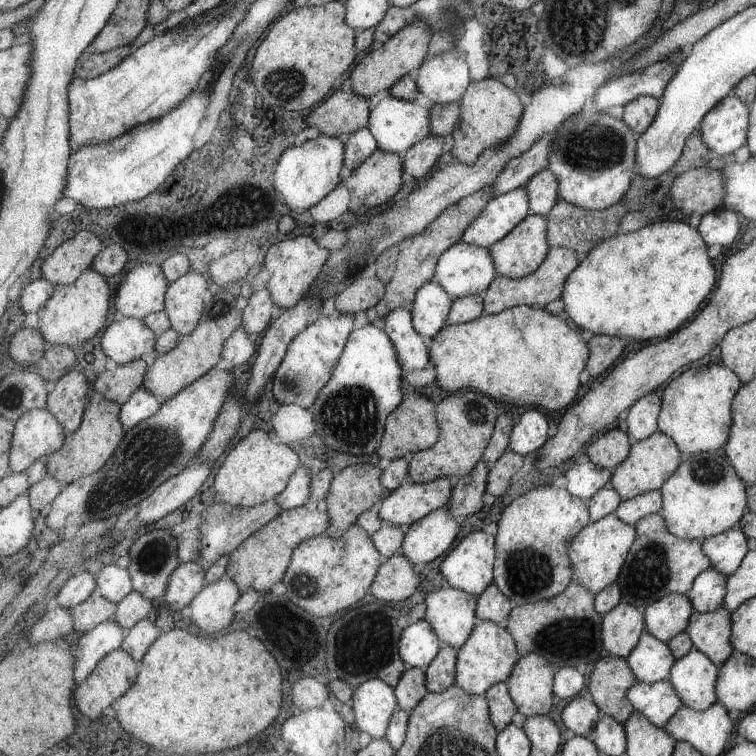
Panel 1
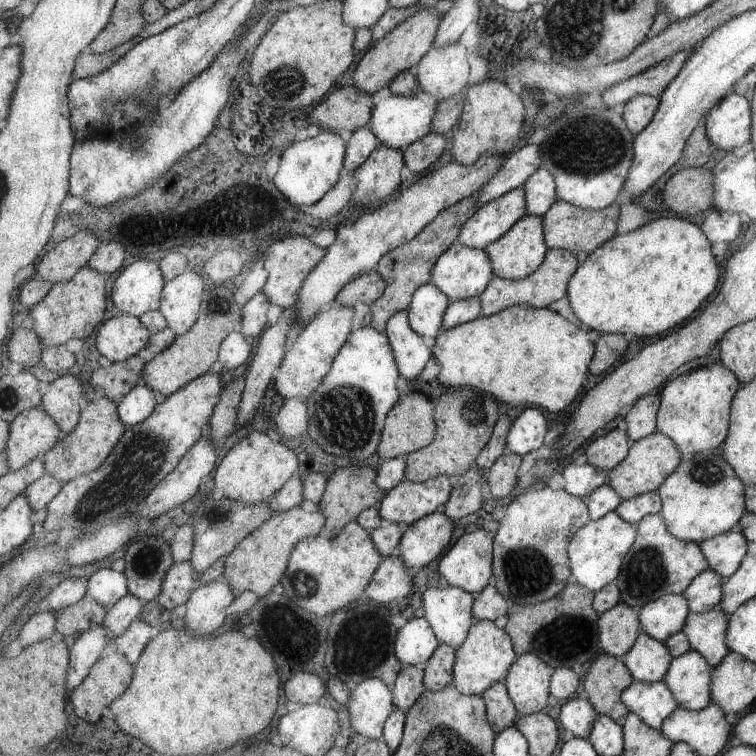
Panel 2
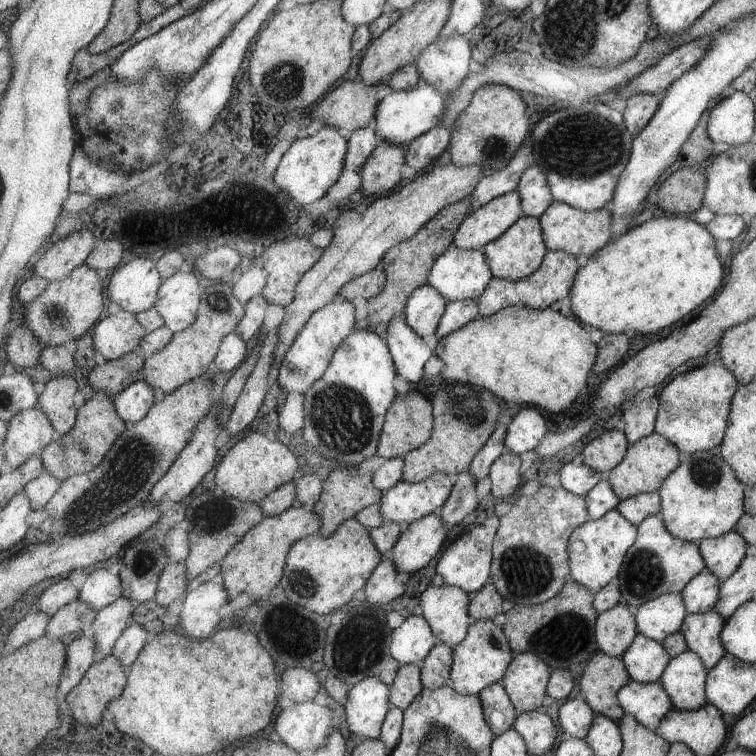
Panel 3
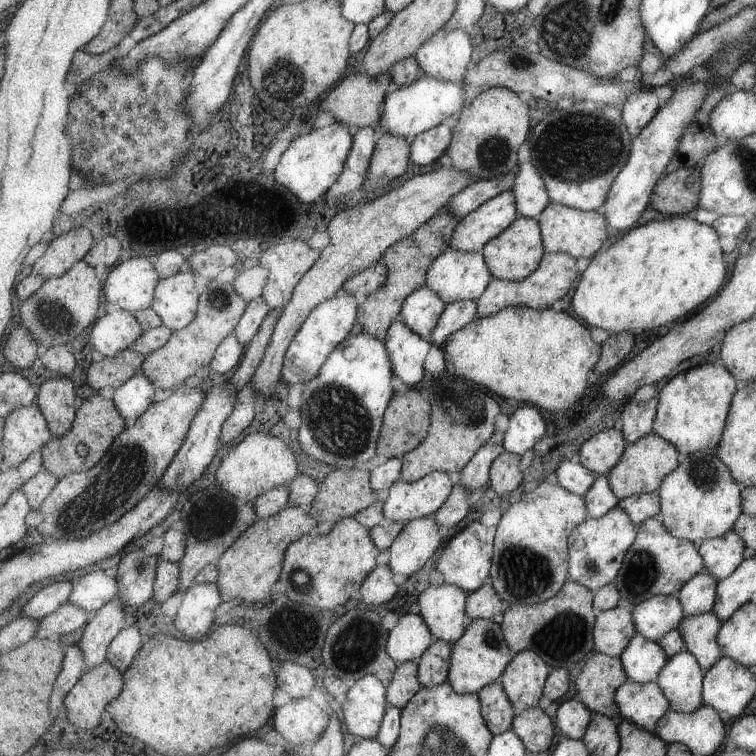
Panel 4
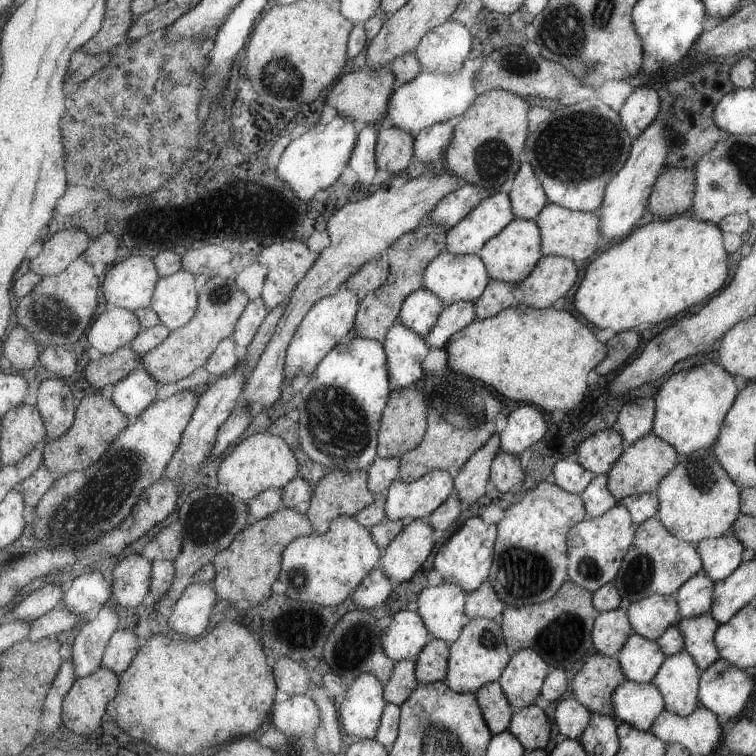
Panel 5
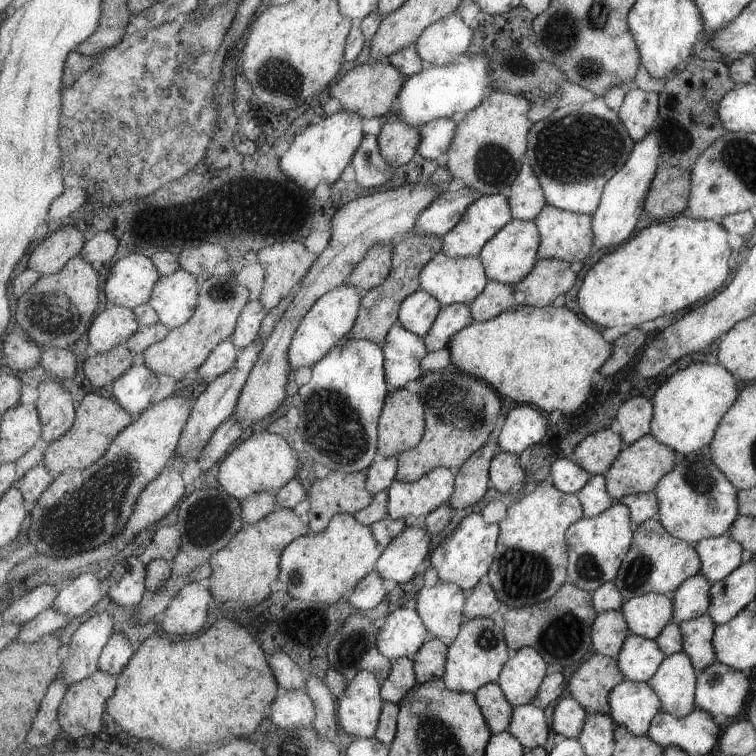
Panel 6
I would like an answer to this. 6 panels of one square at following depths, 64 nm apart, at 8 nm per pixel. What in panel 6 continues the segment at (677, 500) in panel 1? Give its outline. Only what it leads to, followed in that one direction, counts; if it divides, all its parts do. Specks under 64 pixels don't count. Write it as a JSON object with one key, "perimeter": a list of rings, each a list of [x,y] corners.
{"perimeter":[[[705,454],[685,456],[667,477],[659,480],[657,518],[674,538],[695,546],[704,539],[716,538],[730,531],[740,516],[738,490]]]}

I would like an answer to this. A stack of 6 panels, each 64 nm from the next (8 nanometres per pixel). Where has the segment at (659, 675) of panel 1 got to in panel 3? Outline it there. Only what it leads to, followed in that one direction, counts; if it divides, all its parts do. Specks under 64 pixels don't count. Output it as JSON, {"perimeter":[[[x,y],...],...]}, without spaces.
{"perimeter":[[[639,632],[634,644],[622,657],[630,678],[642,683],[657,682],[670,665],[672,656],[662,642]]]}

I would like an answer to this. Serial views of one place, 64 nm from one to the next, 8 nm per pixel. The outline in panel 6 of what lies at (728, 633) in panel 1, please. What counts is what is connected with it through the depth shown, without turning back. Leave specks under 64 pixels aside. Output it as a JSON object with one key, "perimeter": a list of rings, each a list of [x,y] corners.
{"perimeter":[[[709,613],[701,618],[684,621],[680,624],[683,634],[683,651],[690,655],[698,672],[705,671],[718,662],[714,648],[715,622]]]}

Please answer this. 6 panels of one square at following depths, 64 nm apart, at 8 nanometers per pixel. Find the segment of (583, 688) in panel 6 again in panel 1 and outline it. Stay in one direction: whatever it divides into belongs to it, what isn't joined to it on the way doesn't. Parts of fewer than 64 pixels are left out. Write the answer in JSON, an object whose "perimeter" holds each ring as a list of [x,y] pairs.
{"perimeter":[[[610,654],[596,662],[588,690],[603,715],[625,724],[636,711],[628,693],[637,682],[638,676],[628,660]]]}

